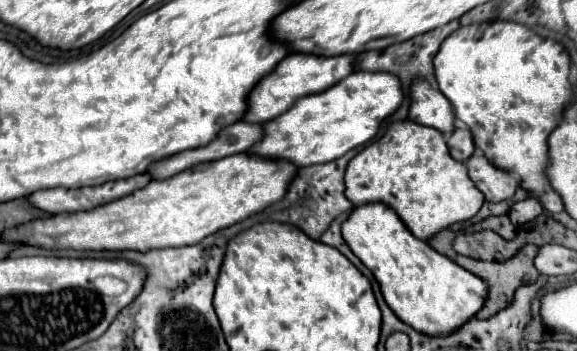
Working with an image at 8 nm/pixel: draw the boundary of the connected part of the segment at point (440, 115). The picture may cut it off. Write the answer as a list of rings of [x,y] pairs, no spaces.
[[[413,82],[409,120],[451,136],[455,130],[455,114],[449,100],[431,86],[431,82]]]

